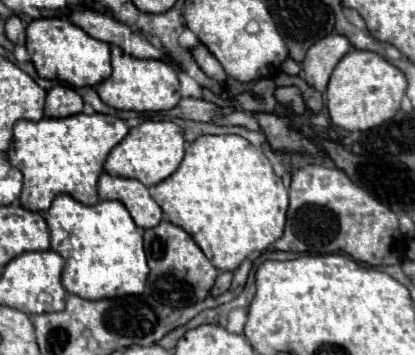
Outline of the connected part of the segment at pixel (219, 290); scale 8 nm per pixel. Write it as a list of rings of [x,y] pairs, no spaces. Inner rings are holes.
[[[220,272],[218,278],[216,278],[216,284],[214,284],[212,290],[210,290],[210,294],[212,294],[212,296],[224,294],[224,292],[230,288],[230,282],[232,282],[232,272]]]

